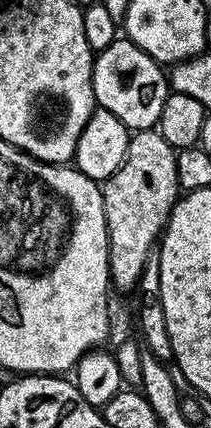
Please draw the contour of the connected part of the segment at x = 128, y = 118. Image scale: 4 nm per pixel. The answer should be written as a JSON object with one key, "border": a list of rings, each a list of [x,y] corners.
{"border":[[[115,38],[112,45],[97,52],[92,73],[94,102],[101,110],[115,115],[131,132],[157,128],[160,109],[168,94],[168,75],[163,64],[156,62],[131,39]]]}

